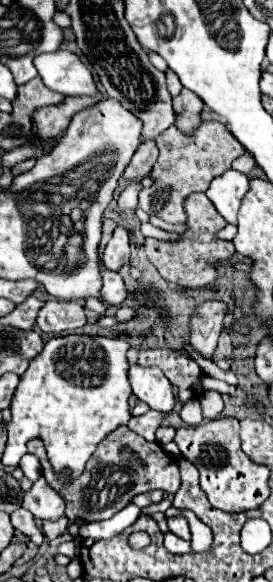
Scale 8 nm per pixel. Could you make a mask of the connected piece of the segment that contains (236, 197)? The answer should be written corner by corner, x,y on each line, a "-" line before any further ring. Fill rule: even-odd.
229,170
221,174
219,178
215,178
205,194
213,202
217,212
229,224
237,226
237,212
239,212
241,200
247,194
247,190
249,190
249,178
241,172

